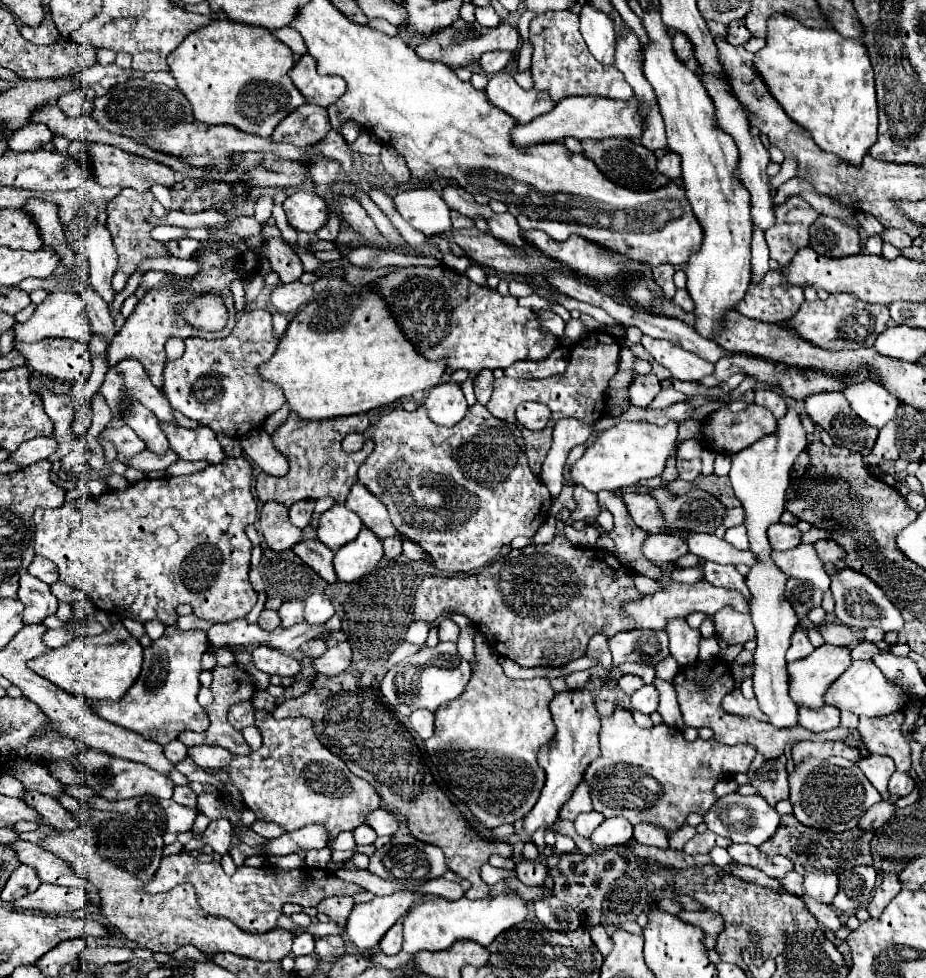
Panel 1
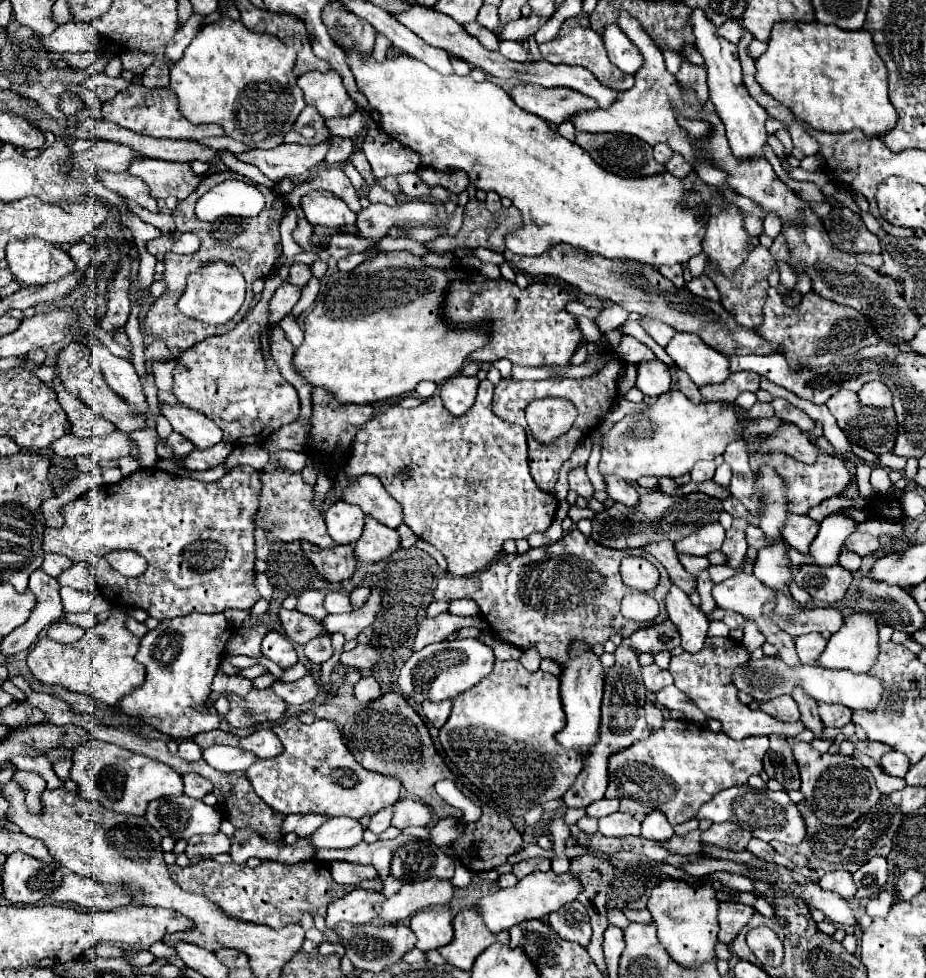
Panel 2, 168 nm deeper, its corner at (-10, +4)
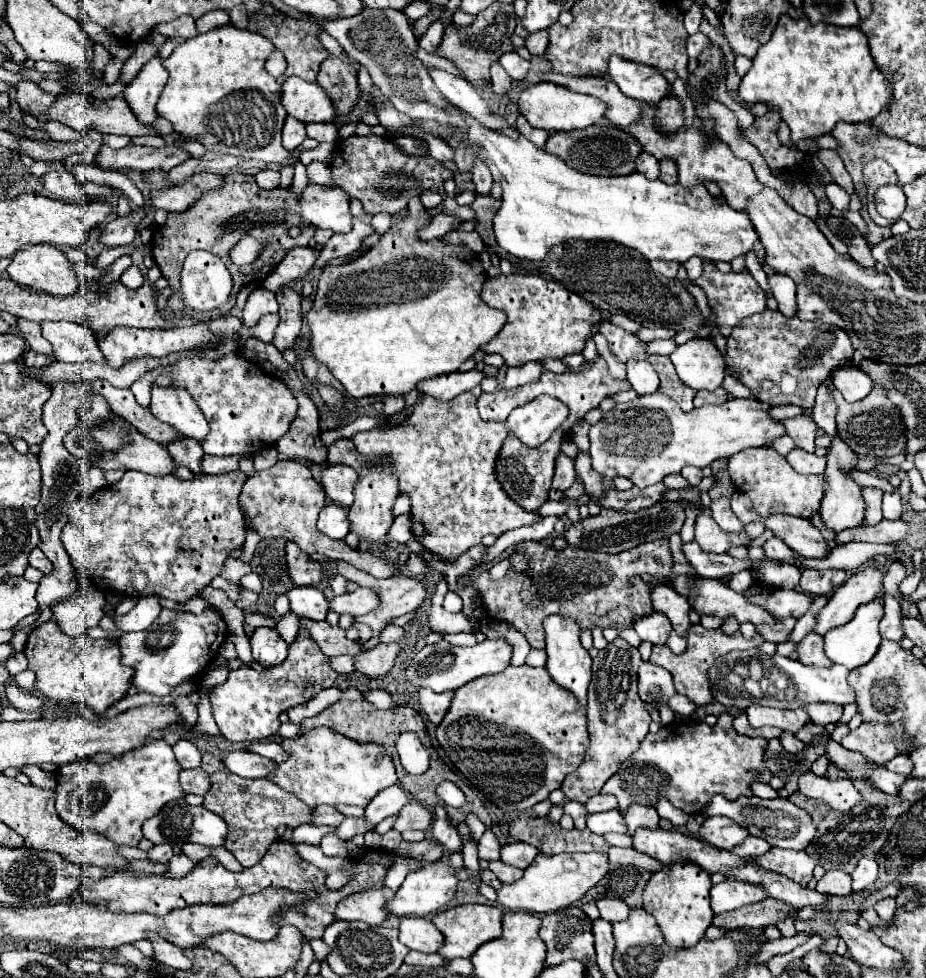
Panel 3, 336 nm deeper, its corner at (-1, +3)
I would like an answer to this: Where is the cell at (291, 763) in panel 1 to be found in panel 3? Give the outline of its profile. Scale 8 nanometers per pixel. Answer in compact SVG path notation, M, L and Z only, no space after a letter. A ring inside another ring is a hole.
M328 726L304 730L304 734L294 738L278 738L278 742L288 752L288 760L276 764L270 780L286 792L294 794L310 808L322 804L352 804L366 808L378 792L396 784L396 770L390 752L386 752L378 744L362 746L330 730Z

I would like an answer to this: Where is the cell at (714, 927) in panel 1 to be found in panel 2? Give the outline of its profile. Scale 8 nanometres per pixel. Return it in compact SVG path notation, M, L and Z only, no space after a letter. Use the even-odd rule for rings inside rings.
M719 903L719 941L731 943L737 937L739 929L751 921L753 913L755 909L743 903Z

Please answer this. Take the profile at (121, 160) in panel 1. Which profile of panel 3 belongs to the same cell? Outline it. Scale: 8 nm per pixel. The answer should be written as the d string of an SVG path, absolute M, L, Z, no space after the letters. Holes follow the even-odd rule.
M154 170L146 174L146 180L150 184L150 202L154 208L164 208L166 212L184 212L194 198L200 196L200 192L218 188L222 184L222 176L210 174L210 172L198 172L190 178L186 178L184 184L170 184L166 186L166 172Z

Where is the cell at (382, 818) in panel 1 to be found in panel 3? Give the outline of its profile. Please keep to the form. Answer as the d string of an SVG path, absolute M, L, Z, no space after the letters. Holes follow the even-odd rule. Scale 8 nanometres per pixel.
M408 802L394 820L394 828L398 832L426 830L426 828L430 828L430 824L432 824L432 812L418 802Z

